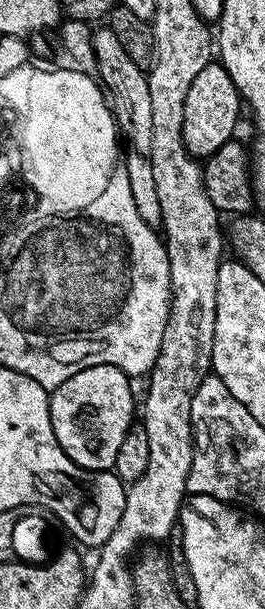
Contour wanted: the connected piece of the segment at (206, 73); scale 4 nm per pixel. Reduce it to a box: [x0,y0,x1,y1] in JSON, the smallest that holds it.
[183,63,243,159]

